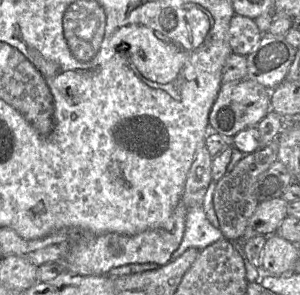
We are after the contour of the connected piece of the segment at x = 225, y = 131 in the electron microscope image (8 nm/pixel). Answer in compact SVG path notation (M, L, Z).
M248 78L222 84L209 113L209 132L213 131L232 139L238 132L257 126L259 121L272 110L271 91Z

